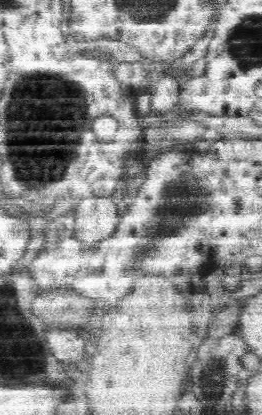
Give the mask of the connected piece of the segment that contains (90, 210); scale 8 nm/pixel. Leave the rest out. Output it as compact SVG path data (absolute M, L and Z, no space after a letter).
M92 195L80 199L74 208L75 231L73 236L92 244L111 235L118 226L121 213L111 195Z

